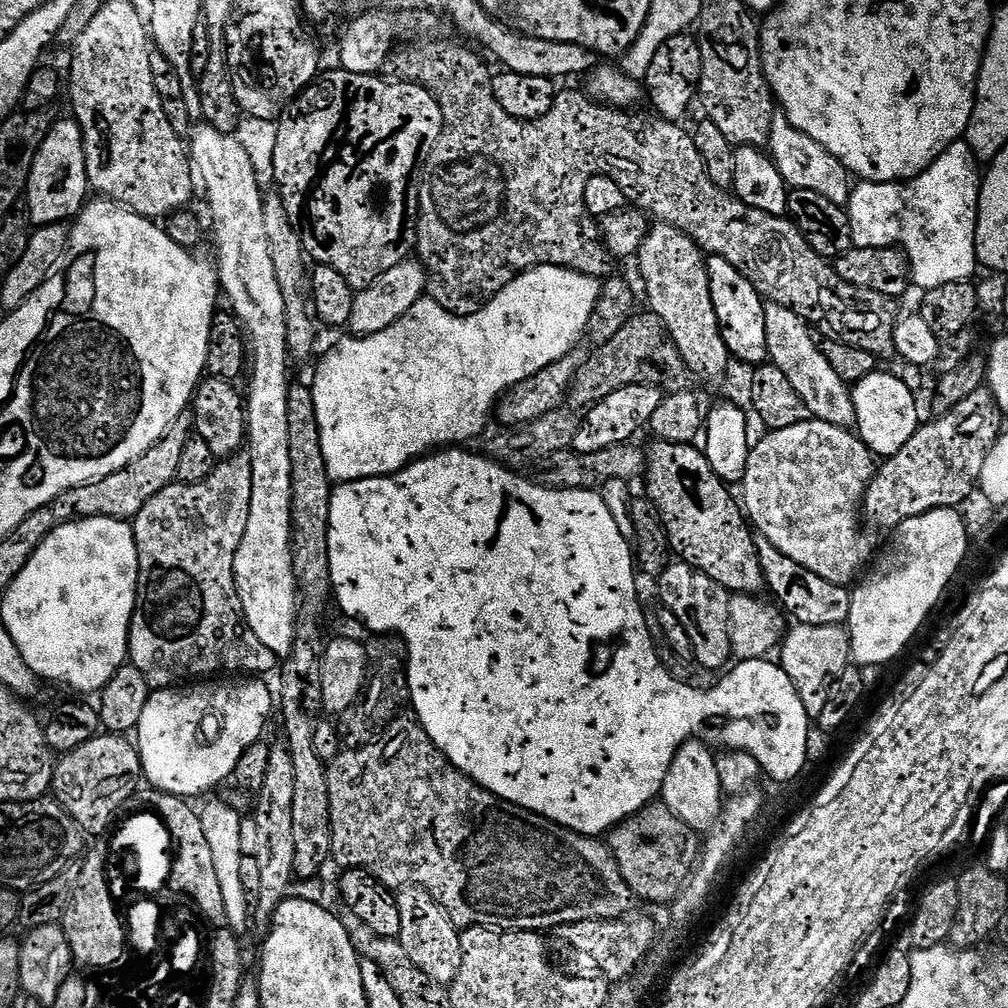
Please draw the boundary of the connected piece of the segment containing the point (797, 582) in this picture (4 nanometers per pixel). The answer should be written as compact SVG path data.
M765 540L757 543L757 552L767 587L769 590L771 588L778 596L777 601L783 605L789 615L793 614L797 623L812 627L835 627L847 623L852 605L849 587L832 584L828 579L814 574L813 571L806 570L800 563L784 556L776 547Z

